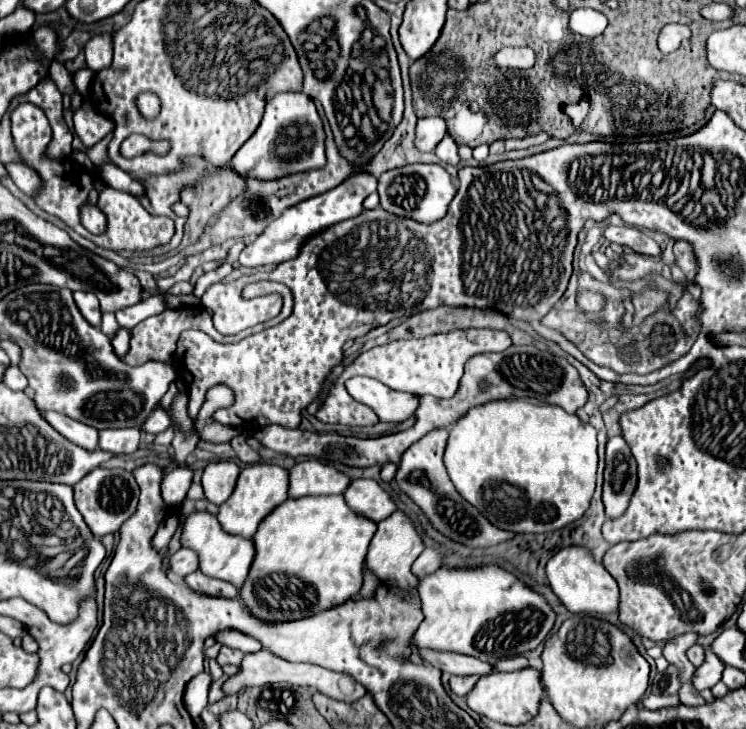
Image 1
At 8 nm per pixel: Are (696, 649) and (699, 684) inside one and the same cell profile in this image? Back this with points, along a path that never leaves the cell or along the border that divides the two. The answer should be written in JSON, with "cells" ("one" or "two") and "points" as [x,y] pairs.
{"cells":"two","points":[[693,668],[701,666],[701,664],[704,662],[706,649]]}

